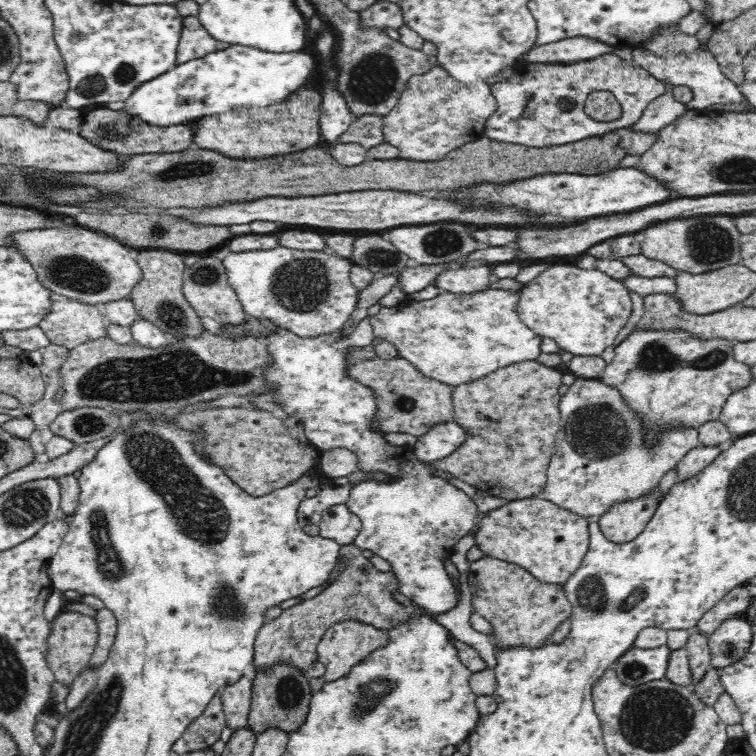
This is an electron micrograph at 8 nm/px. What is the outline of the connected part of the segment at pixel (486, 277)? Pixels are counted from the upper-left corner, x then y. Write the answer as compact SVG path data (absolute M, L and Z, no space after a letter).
M464 264L458 270L443 270L435 278L434 285L440 291L448 293L462 293L472 294L486 290L490 284L491 269L488 270L486 266L474 266L472 264Z

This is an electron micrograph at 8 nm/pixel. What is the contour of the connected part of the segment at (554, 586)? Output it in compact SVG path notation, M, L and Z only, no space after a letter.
M485 557L471 562L470 582L474 594L471 596L473 610L482 615L492 626L491 636L495 642L495 648L518 648L524 646L528 650L534 650L540 646L546 646L550 642L552 632L569 620L572 614L570 601L566 598L563 583L544 583L535 576L529 574L524 568L512 562L506 562L498 558Z

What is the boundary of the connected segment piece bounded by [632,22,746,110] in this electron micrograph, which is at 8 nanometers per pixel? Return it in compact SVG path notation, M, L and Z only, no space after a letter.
M708 22L694 35L699 42L699 47L693 53L662 57L648 50L637 48L633 52L633 61L654 75L654 78L657 78L664 85L672 85L672 88L676 86L688 87L692 91L692 99L686 107L690 109L707 110L713 105L742 104L742 102L746 102L746 95L740 91L739 86L734 81L722 73L720 63L708 45L710 38L712 38L713 29L714 25Z

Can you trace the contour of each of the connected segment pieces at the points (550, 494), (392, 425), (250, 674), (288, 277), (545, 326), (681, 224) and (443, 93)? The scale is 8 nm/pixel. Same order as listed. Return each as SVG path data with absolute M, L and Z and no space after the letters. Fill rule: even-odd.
M578 378L566 387L560 398L562 429L556 438L552 462L548 466L546 486L536 495L583 517L597 519L616 501L633 499L658 485L664 473L676 466L689 450L699 445L699 433L694 429L673 429L661 435L658 446L643 444L644 431L637 414L629 409L620 392L598 379Z
M371 356L369 360L354 364L350 375L374 389L378 414L373 426L381 428L383 432L408 433L420 438L432 428L454 421L453 387L446 382L426 377L412 362L403 358L382 360Z
M248 666L244 676L238 682L226 686L220 693L227 727L233 731L249 726L248 714L250 714L252 686L254 686L255 678L255 667Z
M277 246L273 249L230 251L223 262L228 282L247 315L266 318L290 333L303 338L330 334L344 328L358 304L358 290L349 279L351 259L330 252L314 252Z
M558 264L546 268L522 288L518 310L520 319L541 337L554 339L566 352L582 357L594 357L601 356L608 346L612 346L628 323L632 314L632 298L625 283L601 270Z
M695 216L686 220L670 220L650 226L636 234L642 254L662 260L677 271L702 274L728 265L742 265L741 232L728 216Z
M441 66L413 76L398 96L395 107L383 117L386 143L398 147L399 158L430 162L483 137L487 118L496 110L497 102L490 85L462 84Z

